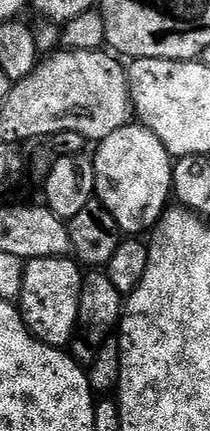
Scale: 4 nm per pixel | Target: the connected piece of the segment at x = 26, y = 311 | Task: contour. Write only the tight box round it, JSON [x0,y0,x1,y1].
[18,257,85,349]

